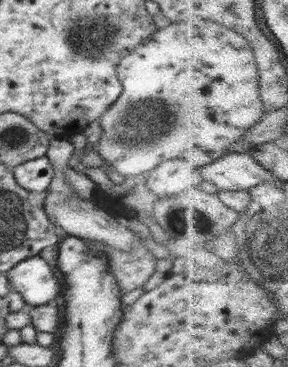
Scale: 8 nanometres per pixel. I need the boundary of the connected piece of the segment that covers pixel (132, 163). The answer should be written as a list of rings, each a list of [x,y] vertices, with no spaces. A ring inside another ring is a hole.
[[[197,19],[195,21],[181,21],[181,23],[173,23],[169,27],[163,27],[161,31],[155,31],[145,43],[137,45],[135,51],[131,51],[131,55],[123,57],[117,63],[117,77],[123,83],[123,93],[99,117],[103,138],[100,139],[100,153],[97,153],[97,155],[100,155],[106,163],[110,163],[111,167],[109,167],[109,170],[115,170],[125,178],[146,175],[163,160],[179,158],[189,163],[197,162],[200,166],[208,166],[217,160],[225,158],[225,156],[233,153],[232,148],[267,113],[264,96],[262,95],[260,68],[257,63],[257,54],[253,51],[249,39],[243,37],[241,33],[221,25],[221,23],[215,23],[215,21],[205,19],[201,19],[201,21],[197,21]],[[141,101],[149,101],[151,105],[139,107]]]

